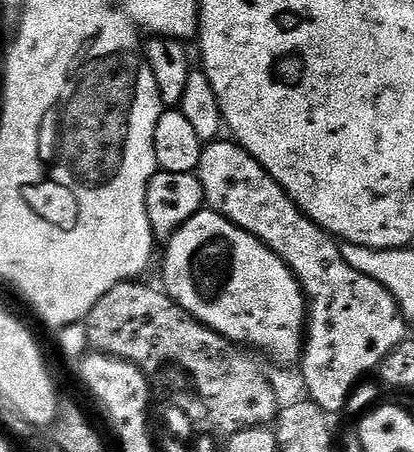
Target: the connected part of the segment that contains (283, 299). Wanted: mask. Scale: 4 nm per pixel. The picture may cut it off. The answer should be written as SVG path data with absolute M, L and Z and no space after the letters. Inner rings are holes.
M208 207L176 229L164 249L163 288L183 311L234 345L254 345L281 365L300 362L307 332L307 302L296 275L279 255Z

